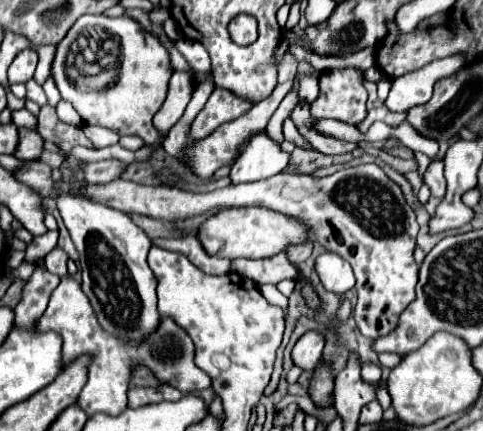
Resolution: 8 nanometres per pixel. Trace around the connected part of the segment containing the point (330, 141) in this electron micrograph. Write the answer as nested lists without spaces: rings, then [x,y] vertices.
[[[301,129],[303,137],[311,143],[311,147],[323,155],[343,155],[349,153],[357,147],[357,143],[345,143],[345,141],[335,141],[333,137],[319,137],[317,133],[311,133],[311,129]]]

